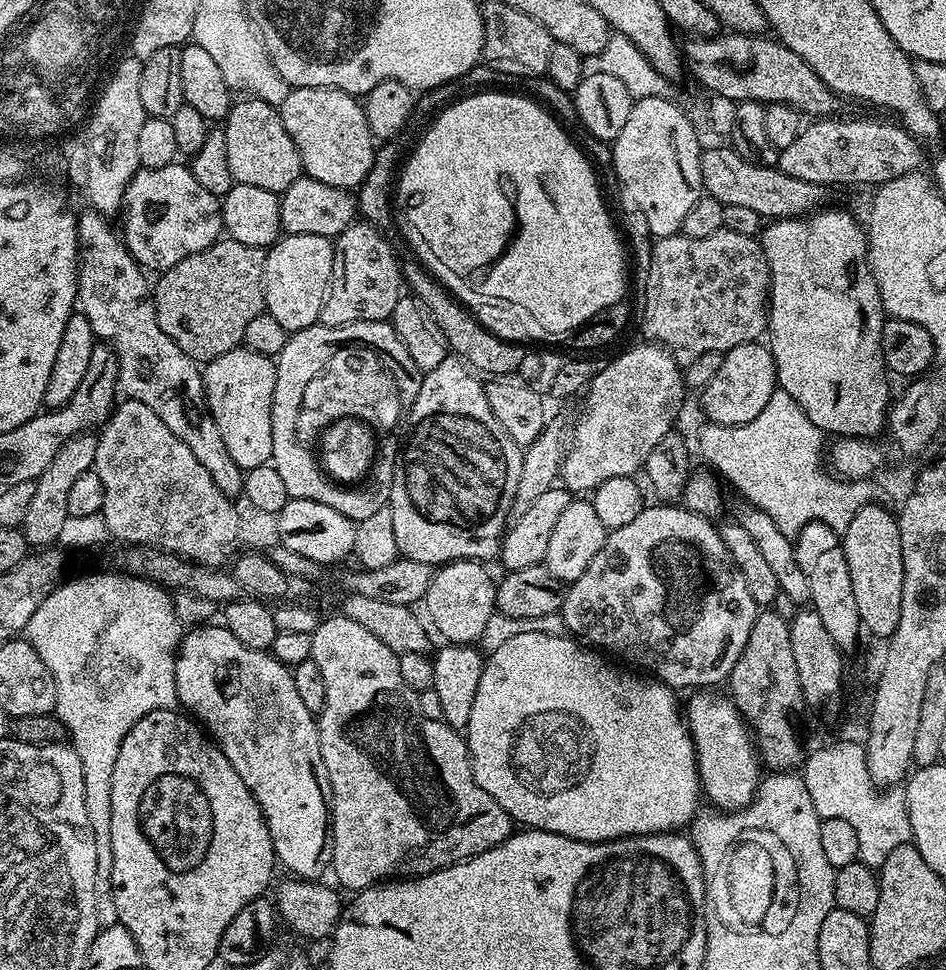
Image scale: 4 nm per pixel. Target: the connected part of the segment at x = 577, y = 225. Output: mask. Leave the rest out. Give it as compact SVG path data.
M480 90L475 94L465 95L463 98L451 103L447 108L443 109L431 121L428 133L420 140L420 145L412 152L412 157L403 161L402 167L398 172L398 183L394 188L394 200L400 208L404 211L404 216L408 219L408 224L413 228L414 231L420 235L420 240L429 248L430 251L436 255L436 260L440 264L444 264L440 268L439 275L442 277L442 283L473 316L476 317L480 323L495 334L495 336L501 336L503 340L511 340L513 342L525 342L524 340L548 340L551 336L564 336L567 337L575 328L580 328L583 324L588 323L589 320L594 319L595 316L607 313L609 310L617 307L616 303L624 296L624 248L620 245L620 236L616 233L616 228L612 225L612 216L608 213L608 208L604 205L604 196L600 193L600 184L596 181L596 172L592 169L590 161L584 157L584 152L571 140L570 137L564 133L564 128L559 119L547 107L541 106L535 99L529 98L524 94L511 94L504 90Z

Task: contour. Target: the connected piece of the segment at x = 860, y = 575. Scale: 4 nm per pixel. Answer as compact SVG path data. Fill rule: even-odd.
M879 503L863 504L854 514L850 526L842 533L842 543L846 554L846 566L850 566L850 582L854 585L854 598L858 605L860 622L865 633L887 638L894 634L898 626L898 618L902 614L902 578L904 563L902 562L902 538L898 530L898 519L887 512L887 507L879 508Z

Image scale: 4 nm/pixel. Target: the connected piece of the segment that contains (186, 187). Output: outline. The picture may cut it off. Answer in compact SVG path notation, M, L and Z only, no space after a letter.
M173 162L158 168L141 168L130 186L124 192L124 232L122 239L128 247L128 253L135 258L136 263L145 270L163 270L182 262L190 254L198 250L206 250L216 240L221 239L224 232L224 219L220 213L221 201L210 190L205 190L195 180L191 167Z

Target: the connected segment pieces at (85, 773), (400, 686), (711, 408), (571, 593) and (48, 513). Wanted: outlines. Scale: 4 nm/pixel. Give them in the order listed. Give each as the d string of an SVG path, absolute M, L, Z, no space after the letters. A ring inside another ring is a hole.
M100 572L97 576L80 576L77 580L65 579L63 583L54 589L49 596L34 610L34 618L30 618L26 629L26 639L34 646L34 650L46 662L50 674L56 683L56 707L54 715L57 720L64 723L64 731L70 737L71 747L76 749L78 758L82 762L82 778L86 792L86 814L90 818L90 830L94 830L94 846L98 858L98 870L94 870L94 910L97 917L115 917L116 907L114 906L114 894L112 893L112 847L110 846L110 786L112 785L112 771L114 762L118 762L118 750L126 738L126 734L146 714L157 712L163 708L175 709L178 701L176 699L176 652L180 649L182 639L182 625L175 610L172 608L173 597L163 587L131 574L119 574L115 576L112 572Z
M341 614L321 619L320 624L312 631L312 660L318 662L318 670L322 670L322 682L326 682L326 702L318 713L320 729L320 749L322 762L326 766L327 791L330 793L330 835L332 837L332 863L330 872L336 875L335 883L341 889L352 888L353 893L363 888L371 888L374 884L387 882L393 878L411 878L425 876L436 872L439 868L448 868L452 864L460 864L464 860L473 860L478 854L503 844L514 831L514 821L478 782L472 773L472 755L468 753L467 739L457 729L451 728L443 720L426 718L426 714L418 711L417 692L398 674L398 655L381 639L370 634L366 627Z
M753 342L734 346L729 352L724 353L722 367L718 374L710 378L710 382L699 393L700 404L709 421L714 424L725 424L726 426L738 426L750 422L750 418L758 418L766 402L776 391L776 363L772 357L771 347L763 343Z
M660 502L655 506L657 508L644 507L638 514L638 518L633 518L627 526L611 529L602 550L598 550L598 554L594 554L590 566L586 566L586 570L582 570L582 578L573 580L567 585L562 609L564 626L573 637L579 638L597 649L605 648L605 650L600 650L605 653L613 652L614 655L621 656L622 659L629 660L630 663L637 664L640 668L645 668L645 670L640 670L651 674L661 684L667 684L673 690L681 690L680 688L708 690L713 686L720 686L716 684L723 685L734 670L734 662L738 662L738 658L750 638L750 630L758 615L758 605L754 602L754 598L750 598L750 590L746 587L746 578L738 570L735 561L732 560L730 550L726 548L726 542L720 537L719 527L709 517L699 516L696 512L691 512L689 508L673 506L668 502Z
M92 434L70 438L70 442L66 442L66 446L62 446L62 450L58 450L53 461L36 480L33 501L30 502L20 527L29 547L51 547L59 541L63 523L68 517L67 499L70 489L74 486L74 479L91 471L95 465L96 442L97 437Z

